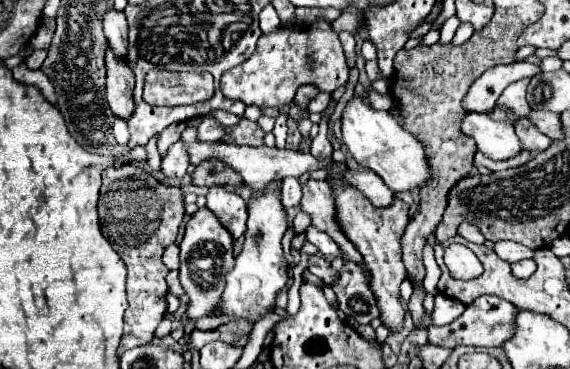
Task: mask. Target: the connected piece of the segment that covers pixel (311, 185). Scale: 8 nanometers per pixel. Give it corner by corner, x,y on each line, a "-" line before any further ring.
308,180
308,184
304,184
304,196
300,206
304,212
312,216
312,224
322,232
326,232
342,248
342,254
346,260
364,266
360,252
354,248
354,244
350,244
350,240
346,240
346,234
342,232
342,228
338,228
334,192
328,182

